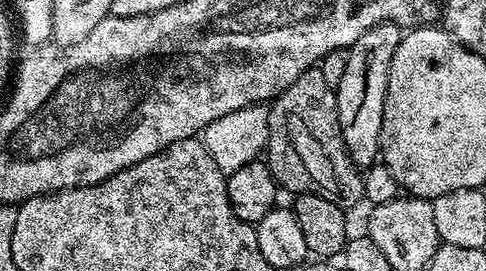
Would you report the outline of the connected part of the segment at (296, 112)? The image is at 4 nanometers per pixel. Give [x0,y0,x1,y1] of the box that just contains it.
[266,67,364,210]

